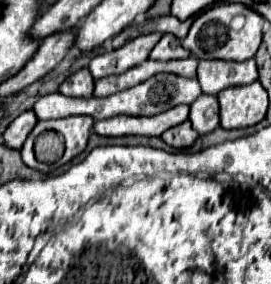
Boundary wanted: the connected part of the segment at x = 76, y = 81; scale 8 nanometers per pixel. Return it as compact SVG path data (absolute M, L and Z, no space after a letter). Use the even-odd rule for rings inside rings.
M88 69L76 71L60 85L60 93L66 97L90 97L92 91L94 91L94 79L90 77Z

